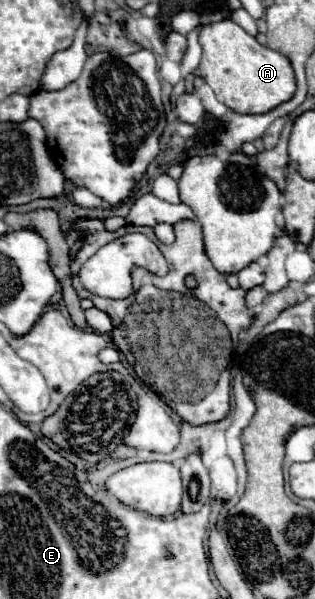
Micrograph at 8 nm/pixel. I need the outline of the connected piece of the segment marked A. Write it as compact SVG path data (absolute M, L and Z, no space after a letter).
M233 20L205 24L199 32L203 46L197 74L213 88L219 102L239 114L265 114L295 94L295 76L287 56L261 46Z

